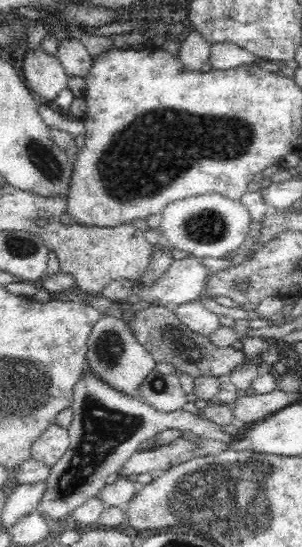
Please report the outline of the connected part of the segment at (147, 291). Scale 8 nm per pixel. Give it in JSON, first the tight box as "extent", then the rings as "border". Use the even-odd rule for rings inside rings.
{"extent":[138,256,209,308],"border":[[[189,256],[174,260],[153,286],[141,284],[138,296],[141,301],[158,302],[163,307],[174,308],[201,299],[209,276],[207,268],[197,258]]]}

